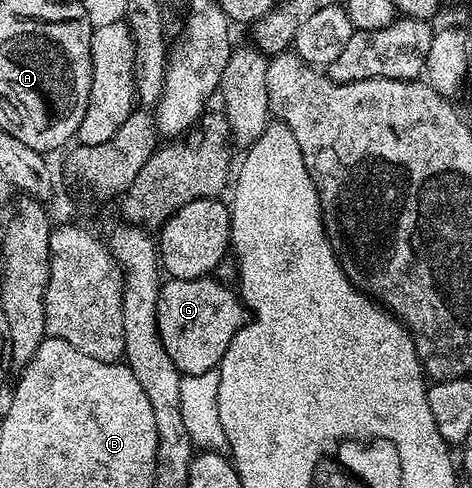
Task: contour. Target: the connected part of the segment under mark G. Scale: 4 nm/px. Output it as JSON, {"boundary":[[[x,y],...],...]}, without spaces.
{"boundary":[[[168,278],[160,285],[160,297],[156,303],[156,330],[162,338],[162,346],[166,346],[166,354],[170,354],[170,362],[181,374],[193,376],[206,374],[206,370],[217,367],[226,354],[234,334],[246,323],[246,309],[243,300],[235,291],[232,292],[224,284],[212,280],[216,278],[201,278],[198,280],[178,280]]]}

